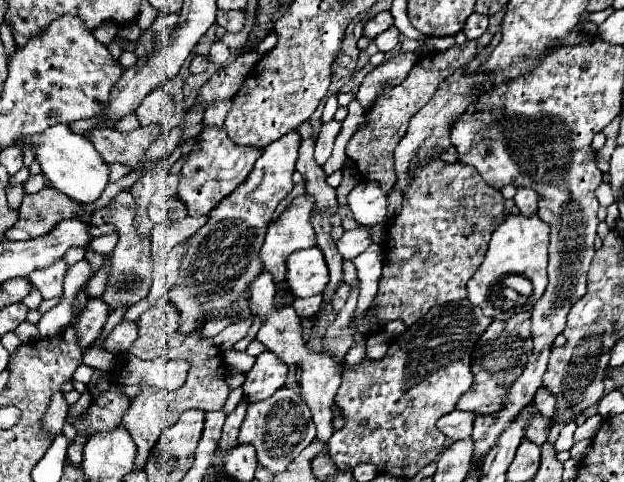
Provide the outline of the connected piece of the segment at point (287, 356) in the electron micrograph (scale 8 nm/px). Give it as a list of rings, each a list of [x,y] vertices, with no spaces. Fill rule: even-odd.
[[[262,273],[258,275],[250,287],[248,287],[248,303],[250,303],[250,311],[262,319],[264,325],[260,325],[260,331],[256,335],[256,339],[260,343],[264,343],[272,353],[276,353],[282,361],[286,363],[296,363],[300,367],[300,373],[302,373],[302,379],[296,387],[298,395],[306,401],[306,405],[312,409],[312,419],[316,423],[316,429],[318,429],[318,437],[326,443],[334,431],[332,427],[332,419],[334,419],[334,397],[336,397],[336,391],[340,387],[340,367],[338,363],[324,351],[312,351],[308,347],[308,343],[304,343],[302,339],[302,325],[300,325],[300,317],[296,315],[294,309],[290,307],[282,307],[278,309],[274,305],[274,287],[272,287],[272,277],[268,273]]]

